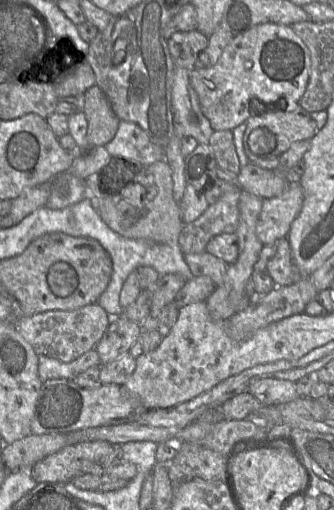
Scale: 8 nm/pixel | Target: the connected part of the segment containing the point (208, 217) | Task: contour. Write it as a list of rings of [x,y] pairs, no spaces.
[[[235,184],[235,188],[225,191],[196,220],[184,223],[178,236],[178,244],[183,254],[202,253],[206,251],[206,245],[212,237],[235,233],[241,191]]]

